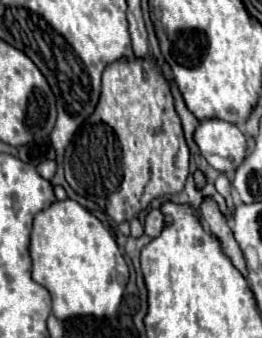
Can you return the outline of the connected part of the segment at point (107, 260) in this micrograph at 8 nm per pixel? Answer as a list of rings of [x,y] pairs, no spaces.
[[[71,198],[55,200],[49,208],[37,212],[29,252],[33,260],[33,280],[49,290],[53,314],[59,320],[81,314],[93,314],[97,318],[117,314],[129,280],[127,264],[103,222],[79,202]]]

